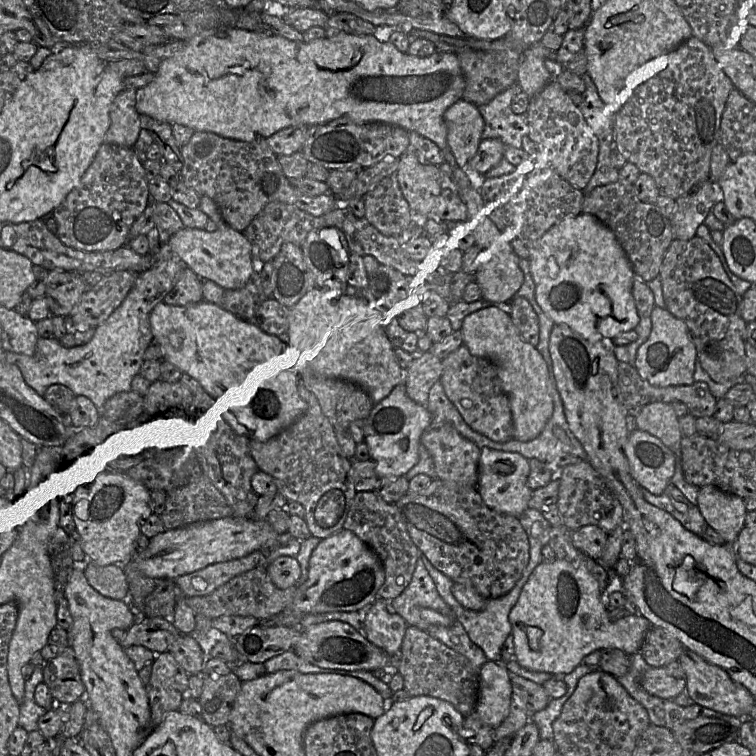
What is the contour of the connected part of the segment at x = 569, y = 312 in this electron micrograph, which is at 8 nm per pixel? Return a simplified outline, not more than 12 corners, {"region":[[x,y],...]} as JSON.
{"region":[[581,211],[529,256],[539,306],[590,342],[635,330],[634,271]]}

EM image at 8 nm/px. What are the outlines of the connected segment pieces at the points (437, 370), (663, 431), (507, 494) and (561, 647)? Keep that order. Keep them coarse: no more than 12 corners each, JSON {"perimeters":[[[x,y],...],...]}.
{"perimeters":[[[419,351],[406,369],[405,389],[426,405],[442,360]],[[647,404],[634,427],[660,439],[680,461],[683,436],[670,404]],[[481,448],[476,489],[494,511],[519,517],[532,489],[529,461]],[[535,567],[508,620],[523,668],[571,673],[639,653],[650,622],[611,621],[597,582]]]}

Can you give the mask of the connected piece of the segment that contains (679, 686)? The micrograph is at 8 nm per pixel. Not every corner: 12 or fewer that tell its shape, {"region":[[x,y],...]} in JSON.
{"region":[[648,667],[641,685],[650,695],[670,700],[686,691],[685,679],[663,667]]}

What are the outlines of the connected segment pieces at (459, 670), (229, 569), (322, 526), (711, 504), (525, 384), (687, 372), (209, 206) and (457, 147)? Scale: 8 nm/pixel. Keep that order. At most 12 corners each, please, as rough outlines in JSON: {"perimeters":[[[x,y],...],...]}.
{"perimeters":[[[406,628],[396,665],[411,697],[474,712],[478,670],[425,631]],[[261,551],[211,564],[174,581],[183,596],[206,596],[260,566]],[[316,396],[267,441],[258,469],[304,506],[311,535],[343,529],[357,491]],[[705,486],[697,507],[707,526],[735,544],[745,527],[742,498]],[[496,304],[462,321],[463,344],[496,367],[513,438],[553,412],[542,355]],[[655,306],[633,366],[655,387],[693,384],[685,323]],[[218,205],[199,209],[217,224],[184,227],[168,245],[202,280],[244,287],[258,269],[250,242]],[[466,100],[444,114],[447,141],[466,173],[483,139],[481,109]]]}

